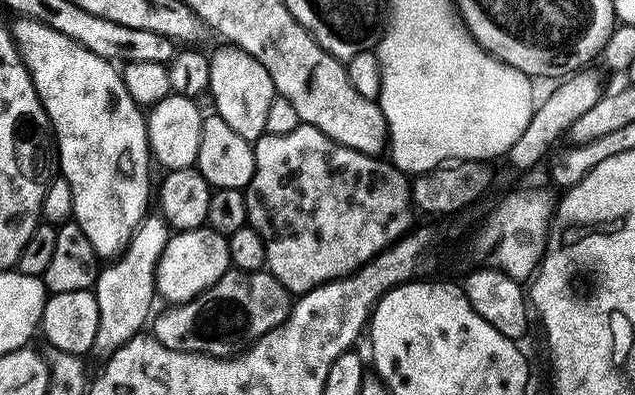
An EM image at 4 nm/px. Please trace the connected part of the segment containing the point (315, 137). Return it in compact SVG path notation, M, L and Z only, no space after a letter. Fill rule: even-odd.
M300 123L294 124L294 129L290 133L266 132L265 136L260 137L253 145L255 155L255 171L251 183L244 190L245 202L247 203L248 224L252 225L253 230L260 235L265 244L265 269L283 287L287 287L290 295L300 295L309 293L316 285L324 285L327 281L335 281L338 277L348 277L361 266L365 265L381 253L399 237L405 236L410 232L409 209L411 210L411 181L400 169L396 169L388 160L382 159L377 155L360 153L351 147L341 145L337 141L332 141L323 131L319 131L310 125Z

